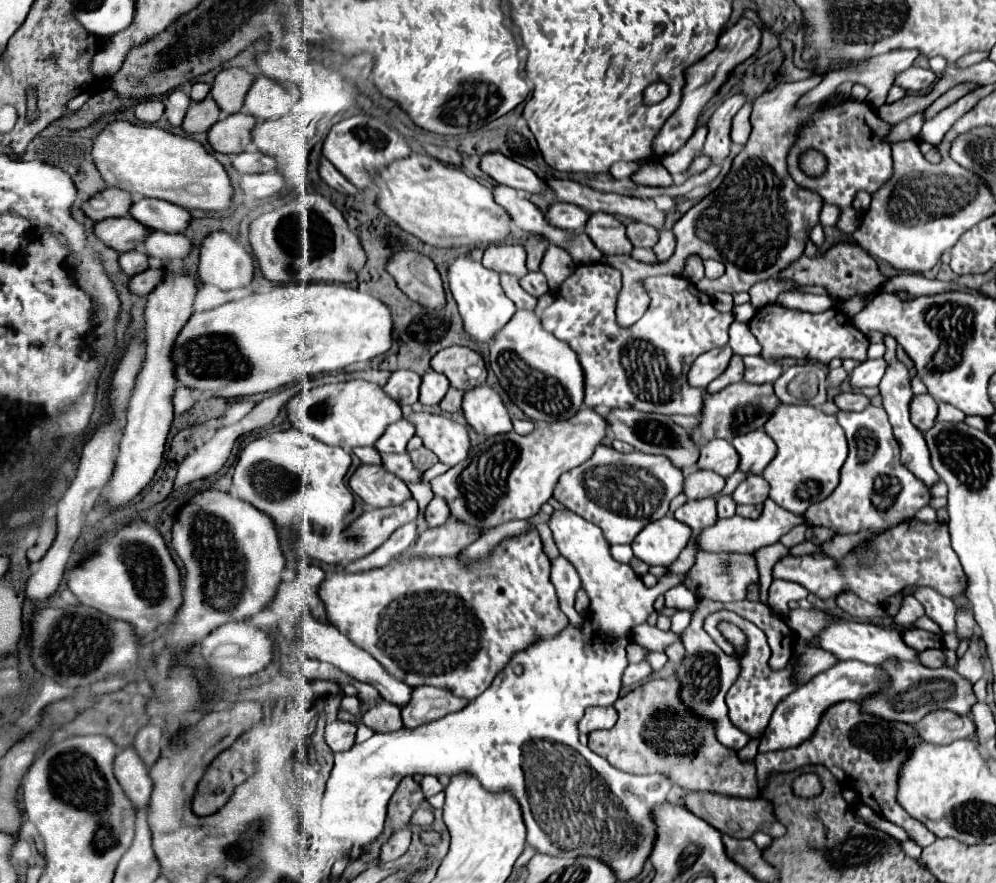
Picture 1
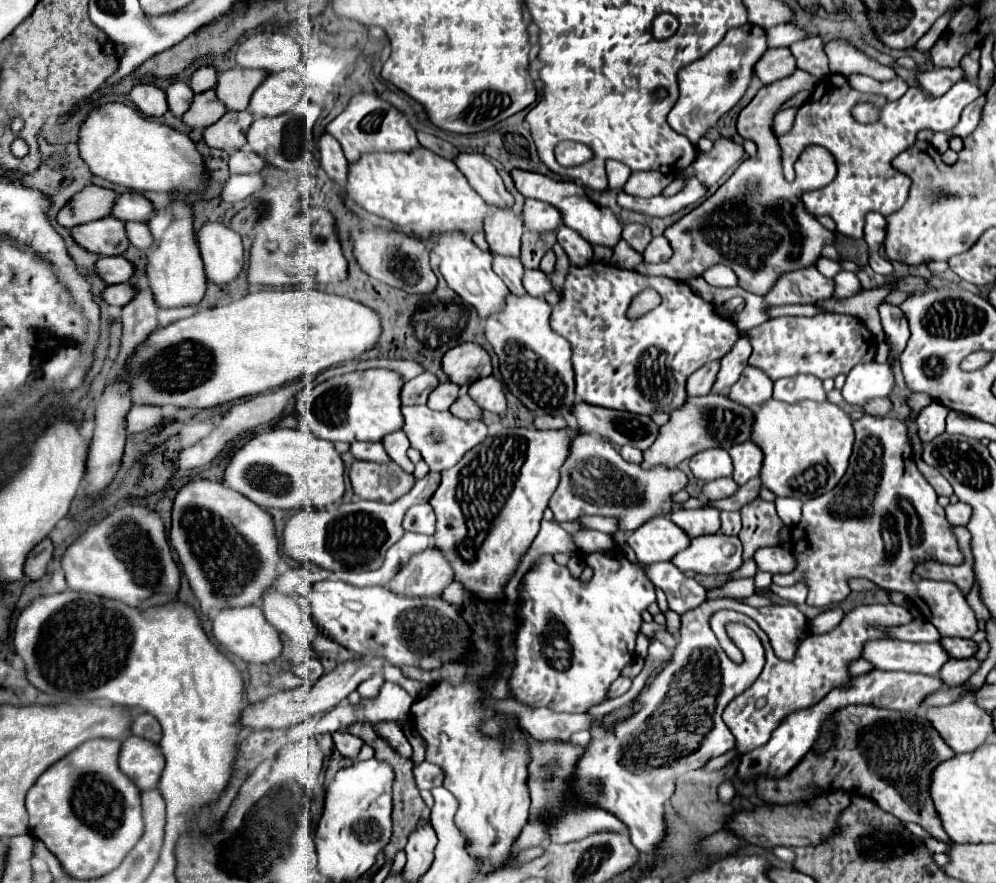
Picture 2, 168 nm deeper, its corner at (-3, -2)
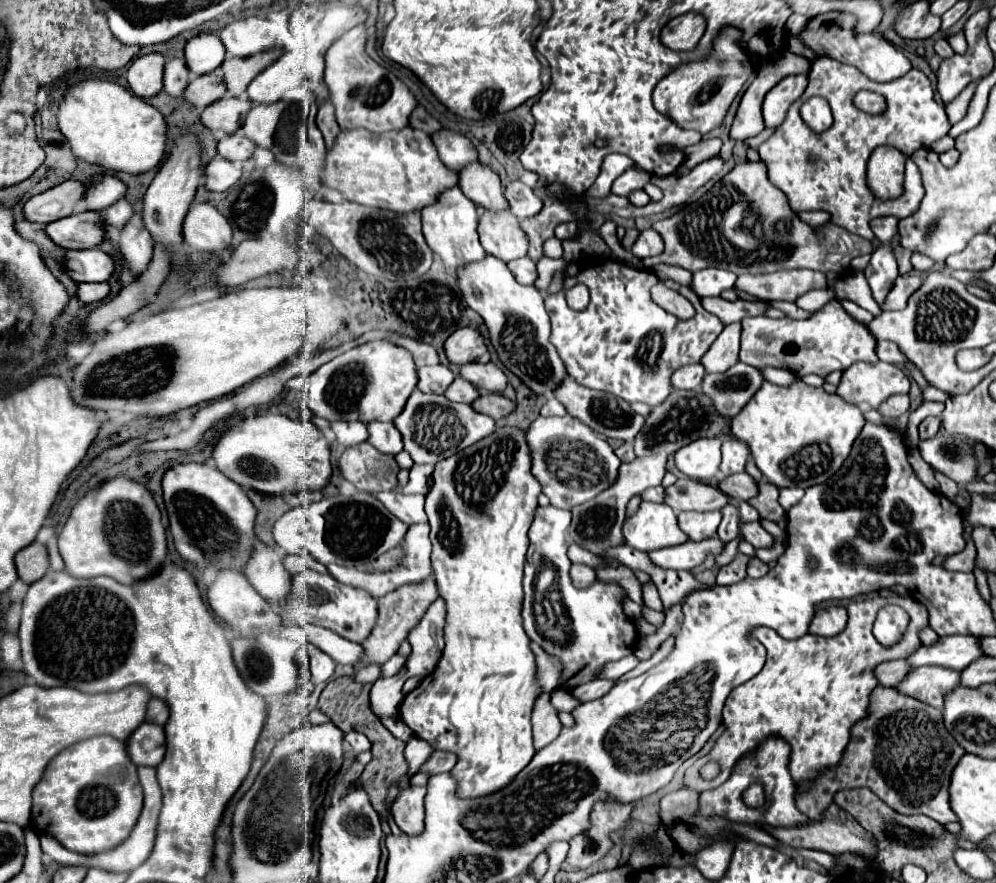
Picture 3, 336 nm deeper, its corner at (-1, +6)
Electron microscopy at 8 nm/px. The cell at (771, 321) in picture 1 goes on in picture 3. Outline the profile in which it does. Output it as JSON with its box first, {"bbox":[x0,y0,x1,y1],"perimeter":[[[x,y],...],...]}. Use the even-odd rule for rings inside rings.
{"bbox":[739,300,877,378],"perimeter":[[[829,300],[819,312],[815,312],[809,320],[791,320],[791,318],[781,318],[781,320],[773,320],[767,316],[751,316],[751,318],[743,318],[741,320],[741,352],[739,352],[739,360],[749,364],[749,366],[775,366],[775,368],[785,368],[793,374],[797,374],[799,378],[803,378],[805,374],[817,374],[821,378],[825,378],[829,372],[833,370],[847,370],[851,364],[855,362],[877,362],[877,340],[875,336],[869,332],[869,328],[857,320],[853,320],[843,306],[837,300]]]}

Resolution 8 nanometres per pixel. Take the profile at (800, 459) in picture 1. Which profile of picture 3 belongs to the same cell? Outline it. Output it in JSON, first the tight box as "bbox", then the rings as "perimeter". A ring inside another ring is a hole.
{"bbox":[731,380,865,488],"perimeter":[[[797,380],[791,386],[777,386],[771,382],[763,382],[763,386],[751,398],[751,402],[731,420],[733,436],[749,446],[751,456],[761,474],[779,488],[787,486],[809,488],[829,480],[849,456],[851,446],[863,426],[865,418],[857,406],[841,402],[837,394],[827,394],[823,388],[807,386],[803,380]]]}

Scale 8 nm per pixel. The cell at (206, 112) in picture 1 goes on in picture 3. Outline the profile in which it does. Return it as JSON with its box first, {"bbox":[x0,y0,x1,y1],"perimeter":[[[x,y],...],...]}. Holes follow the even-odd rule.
{"bbox":[185,68,227,110],"perimeter":[[[217,68],[209,74],[193,78],[189,82],[189,86],[185,88],[185,98],[193,106],[203,110],[211,102],[221,100],[225,96],[225,92],[227,92],[227,88],[225,88],[225,82],[223,82],[223,72],[221,72],[221,68]]]}

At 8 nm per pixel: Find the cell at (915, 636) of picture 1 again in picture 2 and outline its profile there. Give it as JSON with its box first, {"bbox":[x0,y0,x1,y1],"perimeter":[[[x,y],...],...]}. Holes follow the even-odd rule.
{"bbox":[939,638,975,658],"perimeter":[[[941,638],[939,644],[951,658],[971,658],[975,648],[973,640],[963,640],[963,638]]]}

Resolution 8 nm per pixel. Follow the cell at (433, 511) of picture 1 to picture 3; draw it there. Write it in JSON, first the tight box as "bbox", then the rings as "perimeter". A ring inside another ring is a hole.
{"bbox":[373,490,427,524],"perimeter":[[[389,490],[389,492],[377,492],[373,494],[379,502],[383,502],[383,506],[387,506],[387,510],[397,516],[399,520],[407,522],[407,524],[415,524],[415,522],[427,522],[427,514],[423,510],[423,502],[425,496],[407,496],[401,494],[397,490]]]}

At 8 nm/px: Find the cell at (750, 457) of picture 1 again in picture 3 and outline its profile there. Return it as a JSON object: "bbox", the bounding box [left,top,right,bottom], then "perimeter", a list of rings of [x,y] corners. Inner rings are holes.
{"bbox":[721,438,749,476],"perimeter":[[[737,438],[725,440],[723,442],[723,462],[721,462],[721,474],[723,476],[731,476],[731,474],[739,474],[745,472],[745,462],[749,458],[749,450],[747,444],[743,444]]]}

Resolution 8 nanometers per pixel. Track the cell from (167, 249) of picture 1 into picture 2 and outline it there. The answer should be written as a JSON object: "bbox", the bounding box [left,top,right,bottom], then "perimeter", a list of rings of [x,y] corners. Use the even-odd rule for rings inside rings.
{"bbox":[125,222,153,250],"perimeter":[[[127,222],[125,228],[127,228],[127,234],[129,234],[129,242],[135,248],[139,248],[139,250],[151,248],[153,234],[151,234],[151,230],[149,230],[147,224],[143,224],[143,222]]]}

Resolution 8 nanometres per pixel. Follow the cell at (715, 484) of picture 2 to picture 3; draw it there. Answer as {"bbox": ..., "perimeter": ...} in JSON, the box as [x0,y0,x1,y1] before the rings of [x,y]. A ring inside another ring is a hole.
{"bbox":[719,472,759,500],"perimeter":[[[741,472],[741,474],[721,480],[719,488],[721,488],[721,492],[725,492],[727,496],[731,496],[735,500],[751,500],[759,492],[757,482],[753,478],[749,478],[747,472]]]}

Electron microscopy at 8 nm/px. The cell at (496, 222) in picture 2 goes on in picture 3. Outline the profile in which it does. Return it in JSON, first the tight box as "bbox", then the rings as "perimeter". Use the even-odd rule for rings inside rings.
{"bbox":[459,160,507,210],"perimeter":[[[481,160],[469,162],[459,170],[461,190],[477,204],[487,210],[507,210],[507,200],[503,198],[503,186],[499,176]]]}

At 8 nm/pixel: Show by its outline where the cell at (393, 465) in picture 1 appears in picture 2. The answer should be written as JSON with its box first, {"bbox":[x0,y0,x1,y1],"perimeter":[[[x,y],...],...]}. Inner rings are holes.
{"bbox":[351,442,391,464],"perimeter":[[[353,442],[351,444],[351,454],[357,460],[367,460],[367,462],[377,462],[377,464],[389,464],[391,462],[391,458],[385,452],[381,442],[373,442],[373,444],[369,444],[369,442]]]}

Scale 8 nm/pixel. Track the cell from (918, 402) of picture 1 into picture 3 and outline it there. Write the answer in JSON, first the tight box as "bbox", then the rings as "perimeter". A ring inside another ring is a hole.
{"bbox":[919,418,941,440],"perimeter":[[[927,418],[919,424],[919,440],[929,440],[933,438],[937,432],[939,432],[939,426],[941,426],[941,418]]]}

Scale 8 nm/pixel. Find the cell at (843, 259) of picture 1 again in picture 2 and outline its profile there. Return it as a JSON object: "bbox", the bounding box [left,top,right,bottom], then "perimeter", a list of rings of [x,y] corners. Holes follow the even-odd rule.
{"bbox":[765,266,835,304],"perimeter":[[[815,266],[783,274],[765,296],[767,304],[813,304],[833,294],[835,280],[827,280]]]}

